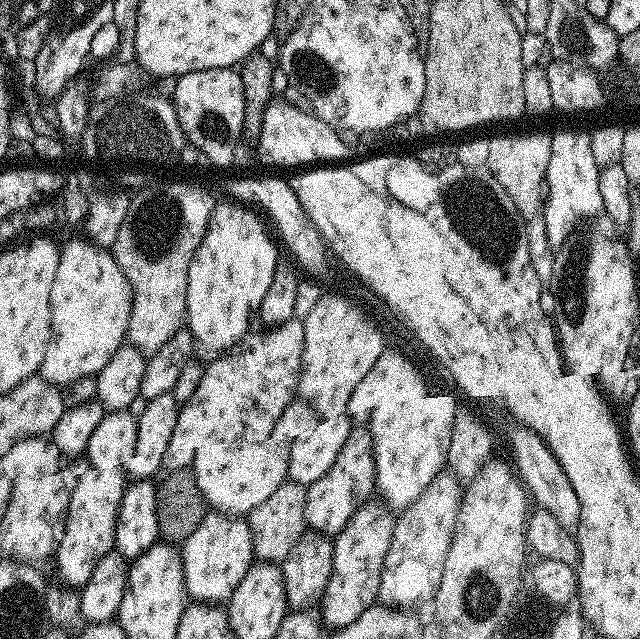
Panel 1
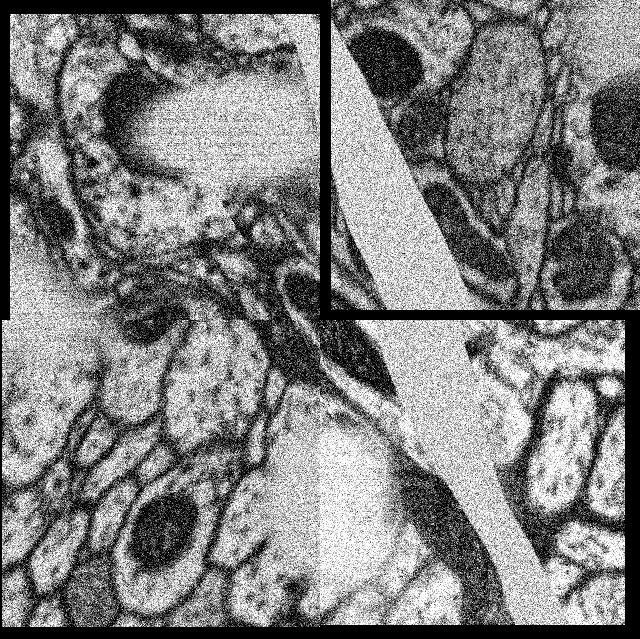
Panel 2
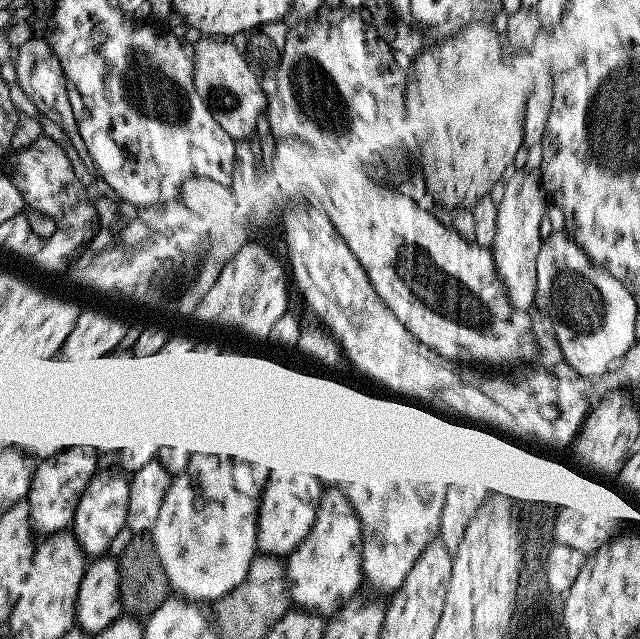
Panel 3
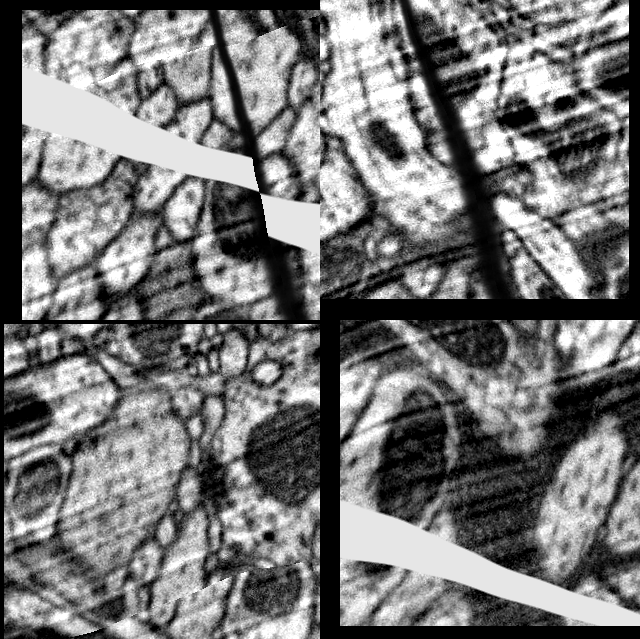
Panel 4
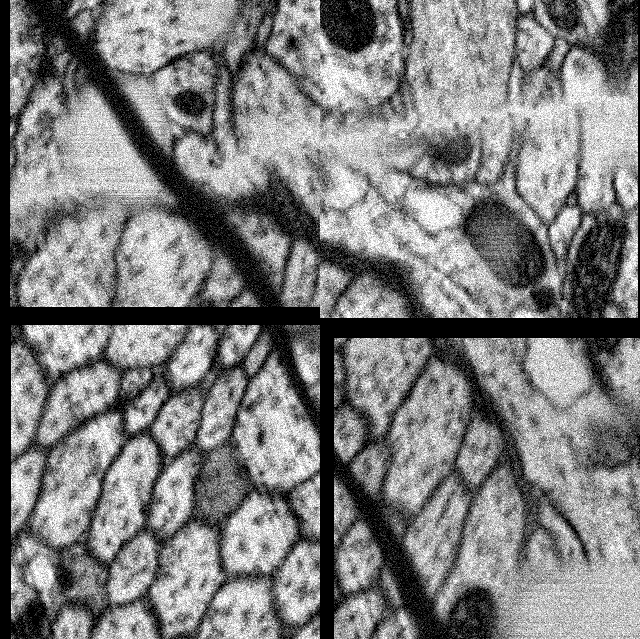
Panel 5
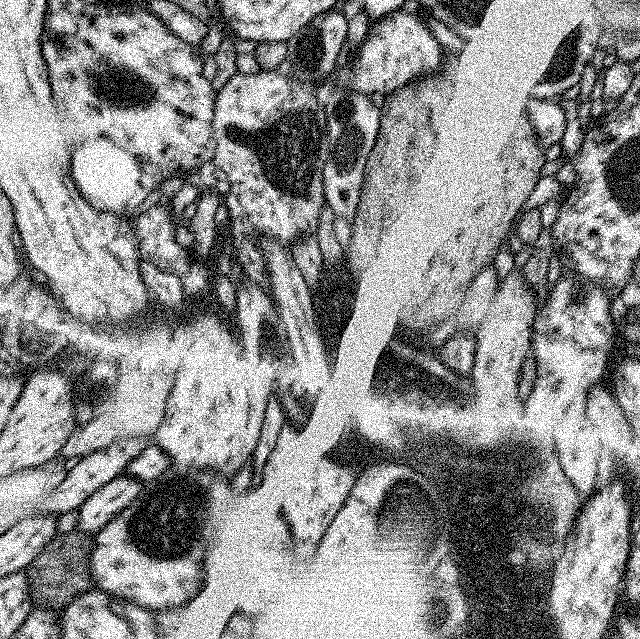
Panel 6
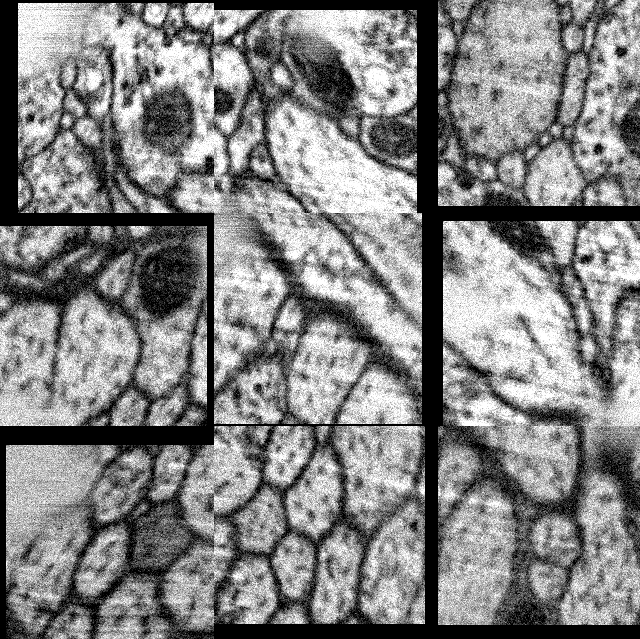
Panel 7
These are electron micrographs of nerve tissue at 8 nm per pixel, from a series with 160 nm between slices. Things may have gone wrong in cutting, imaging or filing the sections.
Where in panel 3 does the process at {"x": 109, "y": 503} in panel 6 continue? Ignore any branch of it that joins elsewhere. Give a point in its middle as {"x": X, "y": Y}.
{"x": 150, "y": 487}

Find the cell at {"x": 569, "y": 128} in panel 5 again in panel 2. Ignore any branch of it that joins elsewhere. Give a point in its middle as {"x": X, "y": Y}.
{"x": 525, "y": 234}

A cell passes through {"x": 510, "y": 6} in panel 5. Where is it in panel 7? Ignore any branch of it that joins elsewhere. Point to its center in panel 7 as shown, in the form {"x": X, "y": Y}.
{"x": 505, "y": 99}

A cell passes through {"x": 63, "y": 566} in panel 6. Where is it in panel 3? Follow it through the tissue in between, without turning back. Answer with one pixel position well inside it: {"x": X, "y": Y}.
{"x": 146, "y": 584}

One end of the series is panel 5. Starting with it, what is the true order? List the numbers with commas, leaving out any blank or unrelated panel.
5, 1, 7, 3, 2, 4, 6

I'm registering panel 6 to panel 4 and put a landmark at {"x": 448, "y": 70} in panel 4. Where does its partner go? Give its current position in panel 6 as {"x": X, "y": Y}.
{"x": 138, "y": 82}

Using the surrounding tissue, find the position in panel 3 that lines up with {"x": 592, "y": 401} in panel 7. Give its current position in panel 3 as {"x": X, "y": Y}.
{"x": 577, "y": 415}

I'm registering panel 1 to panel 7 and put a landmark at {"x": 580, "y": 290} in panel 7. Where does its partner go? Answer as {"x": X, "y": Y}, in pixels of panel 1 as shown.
{"x": 537, "y": 270}

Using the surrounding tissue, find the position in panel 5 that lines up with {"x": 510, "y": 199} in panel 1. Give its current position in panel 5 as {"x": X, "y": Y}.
{"x": 528, "y": 221}

